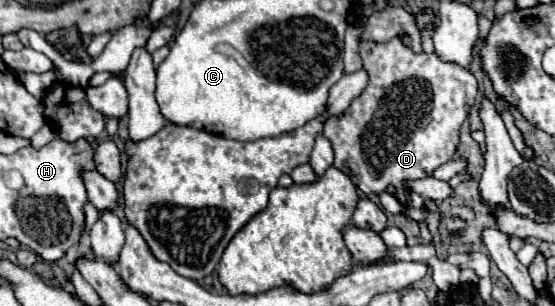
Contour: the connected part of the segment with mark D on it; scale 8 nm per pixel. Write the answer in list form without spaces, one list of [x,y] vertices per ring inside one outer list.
[[[400,36],[384,44],[362,42],[360,56],[370,82],[342,114],[326,120],[324,136],[334,146],[334,166],[348,172],[366,196],[382,194],[392,184],[404,202],[406,180],[430,176],[456,152],[460,126],[476,100],[478,84],[466,68],[444,62],[436,52],[416,54]]]

